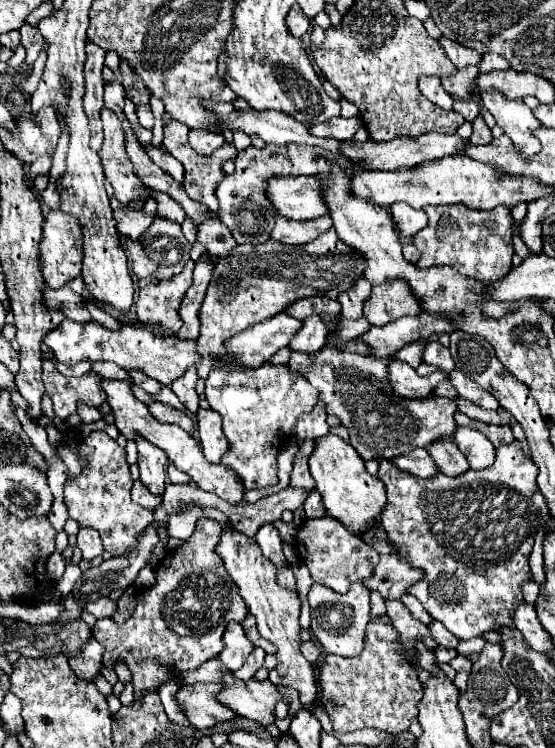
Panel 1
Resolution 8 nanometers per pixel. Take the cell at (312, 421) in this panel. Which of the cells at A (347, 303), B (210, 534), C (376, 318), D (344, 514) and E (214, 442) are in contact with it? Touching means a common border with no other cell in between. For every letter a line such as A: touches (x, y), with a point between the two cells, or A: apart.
A: apart
B: apart
C: apart
D: touches (321, 436)
E: apart

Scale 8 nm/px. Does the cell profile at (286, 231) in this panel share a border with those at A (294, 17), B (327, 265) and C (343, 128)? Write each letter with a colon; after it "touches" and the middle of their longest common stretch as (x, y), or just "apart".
A: apart
B: touches (299, 244)
C: apart

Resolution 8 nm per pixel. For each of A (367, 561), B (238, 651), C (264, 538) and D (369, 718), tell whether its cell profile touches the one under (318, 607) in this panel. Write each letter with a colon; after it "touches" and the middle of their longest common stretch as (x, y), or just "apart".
A: touches (335, 590)
B: apart
C: apart
D: touches (352, 656)

